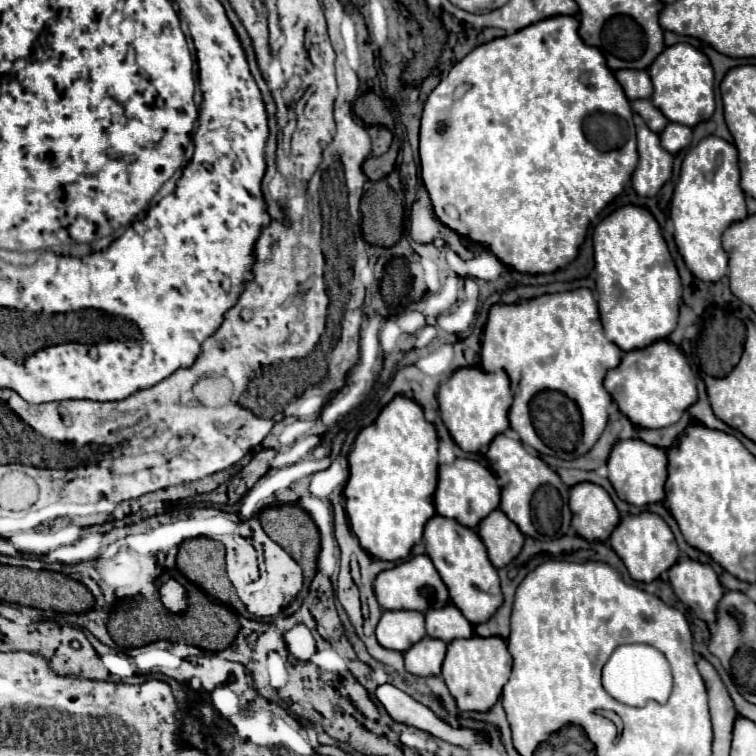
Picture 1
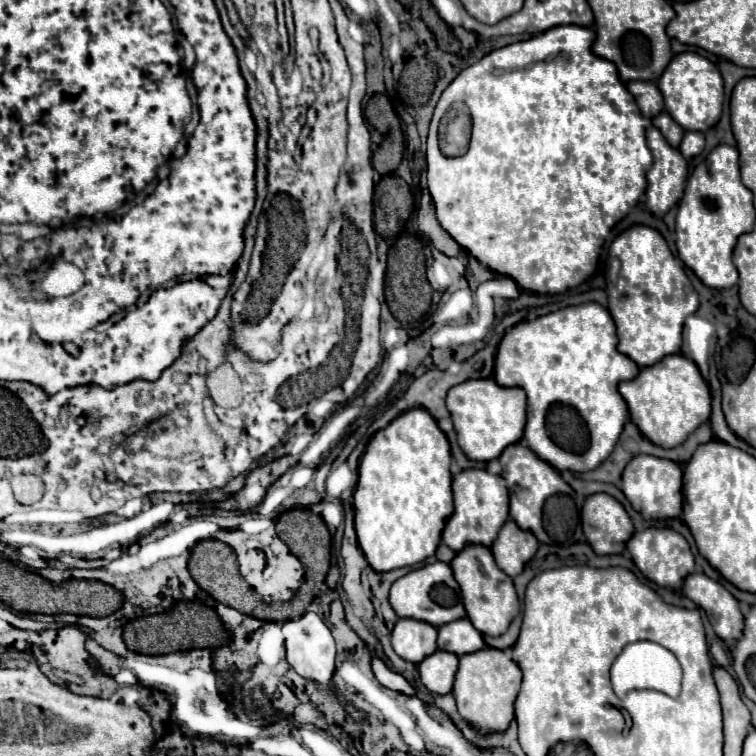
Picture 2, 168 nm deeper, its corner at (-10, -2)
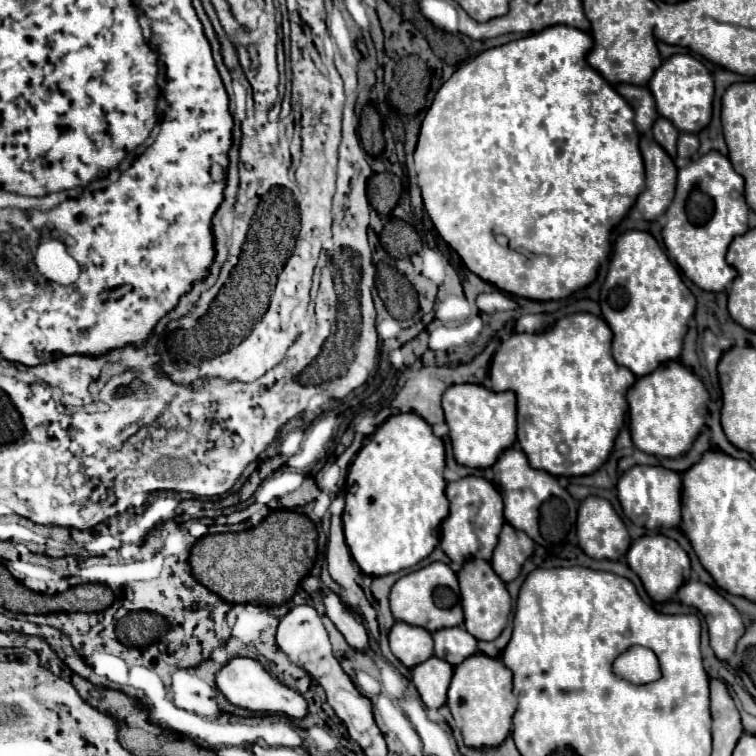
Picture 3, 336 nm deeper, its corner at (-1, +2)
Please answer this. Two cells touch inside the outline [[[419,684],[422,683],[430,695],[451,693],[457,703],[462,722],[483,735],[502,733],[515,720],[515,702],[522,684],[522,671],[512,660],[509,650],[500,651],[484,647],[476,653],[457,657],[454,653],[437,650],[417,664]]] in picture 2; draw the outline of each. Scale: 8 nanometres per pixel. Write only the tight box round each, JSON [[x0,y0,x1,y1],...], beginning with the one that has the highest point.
[[451,646,522,735],[417,650,459,695]]

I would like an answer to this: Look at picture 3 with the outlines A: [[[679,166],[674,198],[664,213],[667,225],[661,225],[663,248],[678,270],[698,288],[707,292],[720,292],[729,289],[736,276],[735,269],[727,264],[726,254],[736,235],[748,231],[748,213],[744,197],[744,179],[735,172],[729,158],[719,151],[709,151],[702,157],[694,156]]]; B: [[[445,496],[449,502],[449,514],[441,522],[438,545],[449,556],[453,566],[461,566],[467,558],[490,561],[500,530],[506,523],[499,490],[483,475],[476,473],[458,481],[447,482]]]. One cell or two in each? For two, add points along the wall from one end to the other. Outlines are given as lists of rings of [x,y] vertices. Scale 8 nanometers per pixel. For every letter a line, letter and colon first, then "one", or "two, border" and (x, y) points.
A: one
B: one

